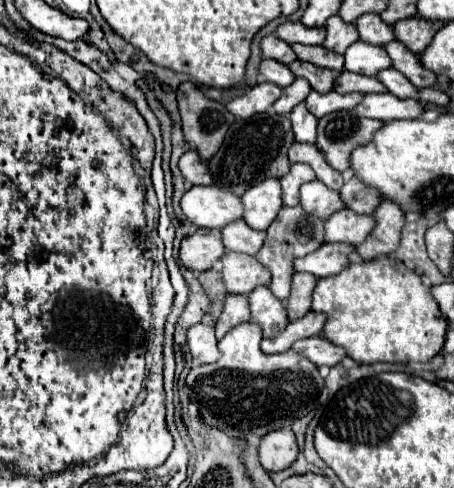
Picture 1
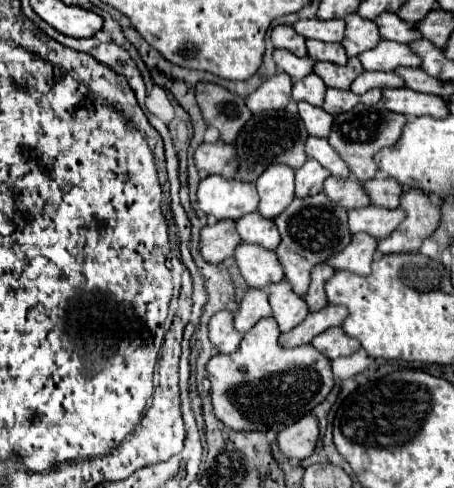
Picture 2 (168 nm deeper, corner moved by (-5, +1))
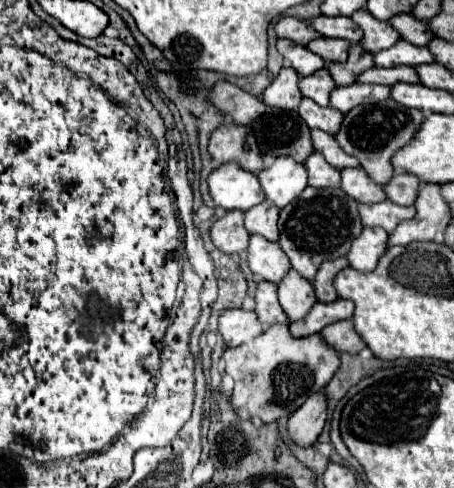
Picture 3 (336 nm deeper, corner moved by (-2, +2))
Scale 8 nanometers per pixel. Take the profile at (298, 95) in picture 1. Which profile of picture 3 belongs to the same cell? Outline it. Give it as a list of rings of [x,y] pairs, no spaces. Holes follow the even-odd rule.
[[[324,66],[322,70],[318,70],[318,72],[314,72],[314,74],[310,74],[310,76],[306,76],[306,78],[300,80],[302,94],[306,98],[314,100],[320,106],[328,106],[330,92],[334,88],[336,88],[336,84],[334,84],[334,78],[332,78],[328,66]]]

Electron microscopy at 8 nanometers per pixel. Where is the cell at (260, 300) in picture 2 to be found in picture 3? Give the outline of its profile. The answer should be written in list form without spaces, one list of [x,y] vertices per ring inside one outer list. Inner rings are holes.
[[[260,282],[256,290],[256,314],[260,322],[268,328],[272,324],[290,324],[286,312],[282,310],[278,302],[276,284],[272,282]]]

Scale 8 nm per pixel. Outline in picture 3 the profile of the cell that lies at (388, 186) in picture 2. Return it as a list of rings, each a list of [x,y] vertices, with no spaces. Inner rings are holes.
[[[396,174],[388,186],[384,186],[388,198],[400,206],[410,206],[416,202],[420,180],[414,174]]]

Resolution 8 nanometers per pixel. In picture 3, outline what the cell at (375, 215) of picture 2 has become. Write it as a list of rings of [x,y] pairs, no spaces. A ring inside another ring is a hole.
[[[384,200],[376,204],[360,204],[360,214],[364,226],[382,226],[384,230],[388,230],[388,234],[392,234],[400,222],[414,218],[416,210],[414,206],[398,206],[390,200]]]

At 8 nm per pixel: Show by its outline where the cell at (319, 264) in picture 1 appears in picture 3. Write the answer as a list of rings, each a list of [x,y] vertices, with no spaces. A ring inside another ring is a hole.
[[[364,228],[364,232],[354,240],[346,258],[352,268],[370,272],[378,266],[378,260],[386,250],[388,250],[388,232],[382,228]]]

